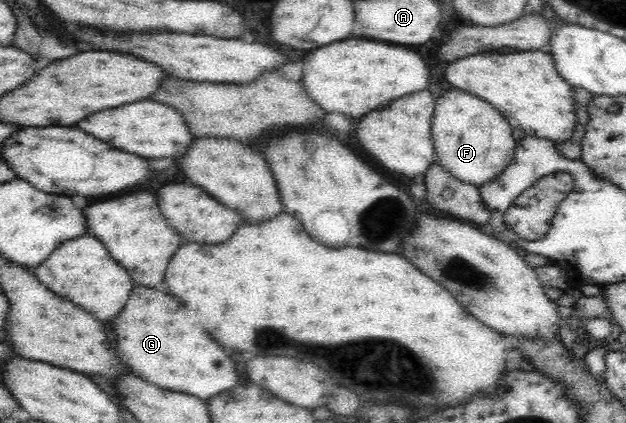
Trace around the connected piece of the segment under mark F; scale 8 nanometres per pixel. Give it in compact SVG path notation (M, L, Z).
M456 88L440 93L434 103L431 132L436 162L476 188L494 181L514 159L517 131L493 105Z

